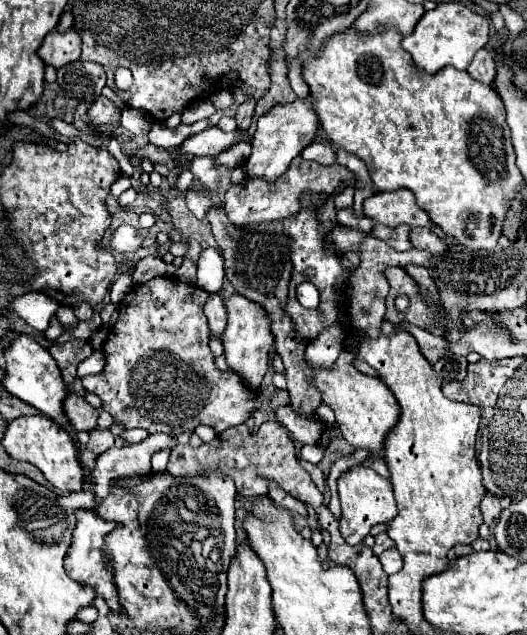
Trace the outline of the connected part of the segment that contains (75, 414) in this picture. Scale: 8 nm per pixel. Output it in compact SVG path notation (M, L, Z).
M69 394L67 400L65 400L65 414L71 422L71 426L79 432L91 432L97 428L97 418L99 418L99 412L87 404L83 398L79 398L77 394Z

